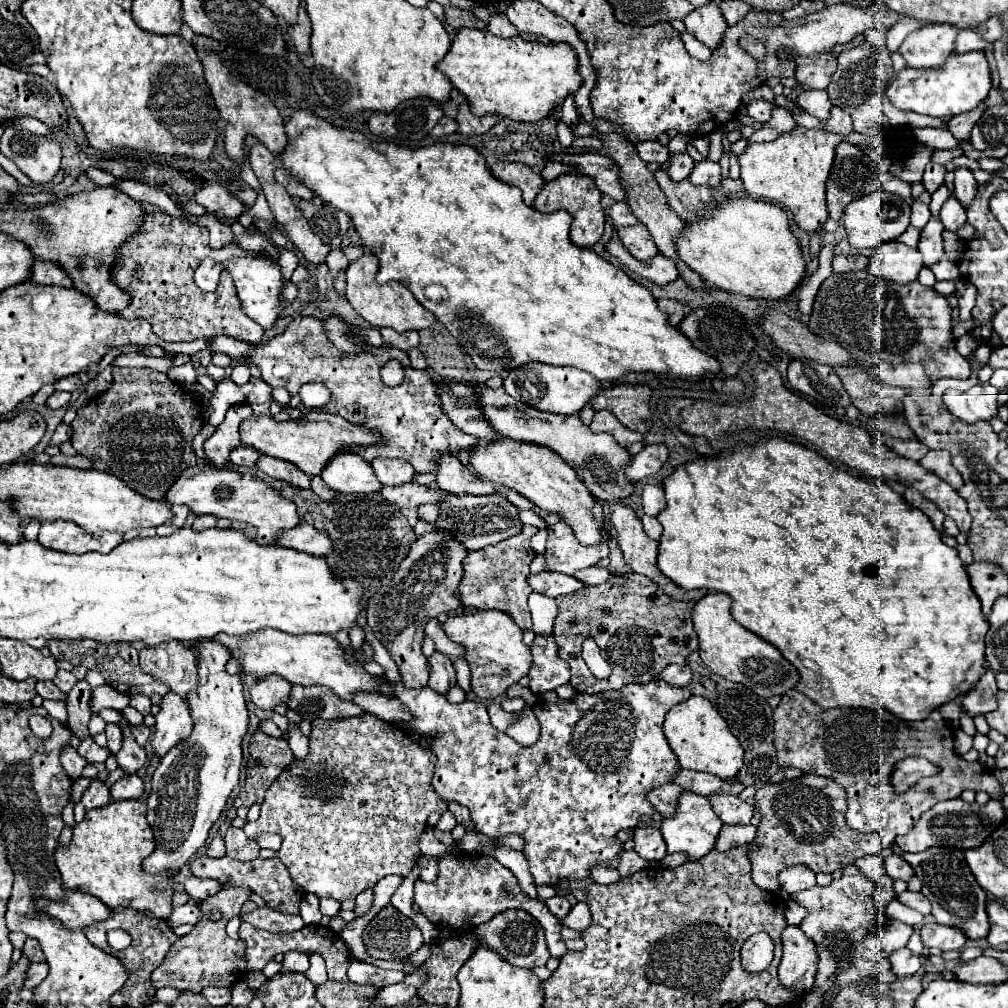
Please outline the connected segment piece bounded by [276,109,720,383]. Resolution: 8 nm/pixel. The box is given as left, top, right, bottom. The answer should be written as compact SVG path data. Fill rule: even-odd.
M294 109L294 113L290 115L290 119L286 123L286 135L288 135L288 145L276 157L276 161L292 177L296 177L298 183L302 183L310 191L314 191L316 197L334 205L340 211L346 211L352 217L352 227L358 233L360 245L370 249L380 261L380 269L376 273L376 283L398 281L404 287L408 287L412 291L412 295L416 297L416 301L422 307L426 307L428 311L432 311L436 315L436 319L446 325L446 329L464 347L464 351L472 357L472 361L476 363L478 369L498 373L498 371L504 371L504 369L514 369L514 367L528 363L528 361L542 361L542 363L548 363L548 365L562 365L562 367L568 365L568 367L588 371L590 375L594 375L600 381L618 381L624 373L630 373L630 371L652 371L652 373L668 373L670 377L686 379L690 383L702 379L706 373L718 373L720 371L718 361L714 357L700 353L676 327L670 327L668 315L664 315L656 307L656 301L650 297L650 293L642 285L632 281L622 269L618 269L612 263L598 257L592 249L576 247L570 241L568 231L570 231L572 217L570 217L568 211L560 209L560 211L554 211L554 213L540 213L534 207L528 207L522 201L520 189L516 189L514 185L504 185L504 181L496 179L486 169L486 161L484 161L482 153L478 153L476 149L472 149L468 145L452 145L452 143L434 143L430 147L418 147L418 149L410 149L410 147L404 147L404 145L388 143L388 141L378 143L378 141L368 139L360 131L336 127L330 121L314 115L308 109ZM496 345L498 345L498 349L502 347L502 351L498 351L502 355L494 355Z

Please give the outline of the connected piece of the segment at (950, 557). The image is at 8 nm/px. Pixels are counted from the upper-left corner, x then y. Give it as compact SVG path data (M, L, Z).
M766 437L764 441L740 443L734 449L726 449L714 457L698 457L678 465L664 479L664 493L666 507L658 513L658 521L664 527L658 545L660 571L682 589L690 591L704 587L708 591L730 595L732 617L768 643L772 641L772 645L798 667L800 683L796 689L812 697L816 703L820 703L820 707L886 709L898 717L904 717L906 721L922 721L932 709L938 709L958 695L964 695L984 673L984 637L988 633L988 621L980 611L980 601L970 587L970 579L958 551L944 545L932 521L928 521L920 509L906 505L904 497L894 493L886 483L868 483L862 477L854 477L848 471L838 469L804 445L790 443L782 437Z

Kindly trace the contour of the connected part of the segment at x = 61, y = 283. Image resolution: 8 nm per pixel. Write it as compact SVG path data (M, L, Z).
M36 259L32 263L32 273L30 273L30 281L40 283L40 285L58 285L58 287L72 287L72 279L56 265L56 263L48 263L48 261L40 261Z

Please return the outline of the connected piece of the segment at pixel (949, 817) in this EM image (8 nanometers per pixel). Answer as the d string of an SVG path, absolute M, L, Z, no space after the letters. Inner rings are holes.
M958 797L952 801L936 803L932 809L934 809L934 817L924 815L916 823L916 829L912 829L912 833L896 837L896 843L900 845L902 851L916 853L916 851L928 849L930 845L952 845L958 849L972 849L982 845L984 837L988 837L988 833L992 833L992 829L1000 825L1000 821L1004 821L1002 801L988 801L986 805L978 805L978 803L968 805Z

